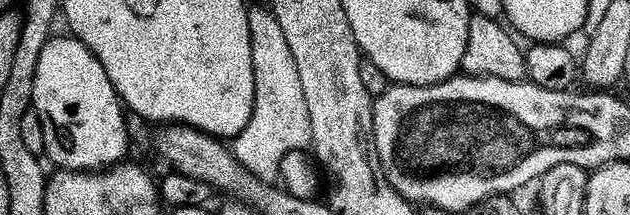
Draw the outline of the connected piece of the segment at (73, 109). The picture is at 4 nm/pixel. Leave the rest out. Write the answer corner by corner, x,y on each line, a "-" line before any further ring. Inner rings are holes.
72,34
54,35
39,50
39,62
35,66
35,90
31,108
37,112
42,122
44,155
61,170
71,172
88,172
102,166
112,166
126,159
125,151
129,148
129,128
125,125
126,109
121,97
117,95
115,86
111,86
111,78
107,78
107,70
91,54
91,50
82,40

